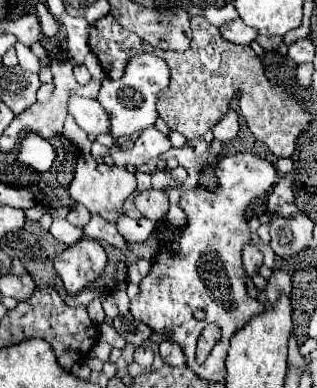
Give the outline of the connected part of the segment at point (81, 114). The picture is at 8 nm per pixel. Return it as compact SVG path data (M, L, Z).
M70 97L68 111L76 119L76 123L88 133L88 135L110 135L110 115L104 111L104 107L94 99L84 97Z

